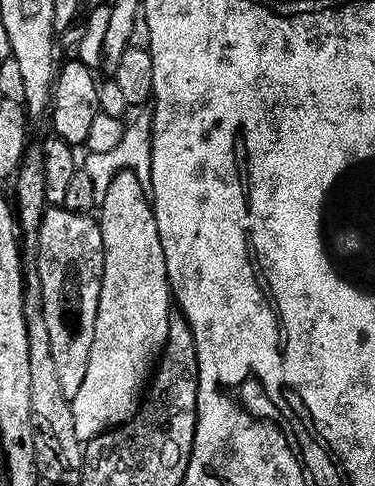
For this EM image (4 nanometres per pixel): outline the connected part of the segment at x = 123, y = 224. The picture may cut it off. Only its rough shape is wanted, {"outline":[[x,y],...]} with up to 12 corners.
{"outline":[[148,188],[101,198],[98,430],[139,413],[173,296]]}

